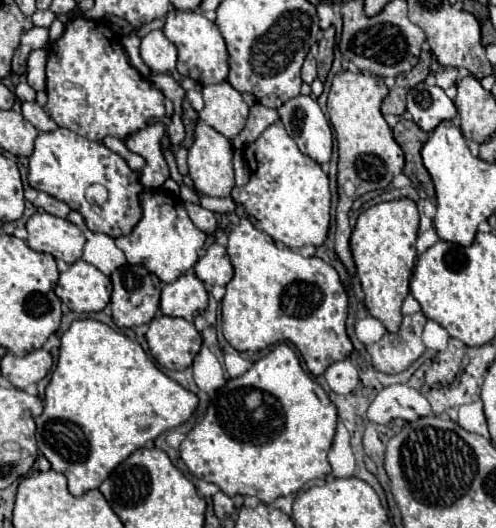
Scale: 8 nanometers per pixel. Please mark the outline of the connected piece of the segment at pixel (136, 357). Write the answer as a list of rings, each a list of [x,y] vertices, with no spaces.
[[[75,319],[61,337],[59,361],[45,391],[45,409],[35,417],[37,447],[53,469],[67,477],[69,493],[83,495],[97,489],[135,449],[145,447],[147,441],[189,421],[197,405],[199,397],[169,379],[137,341],[95,319]]]

